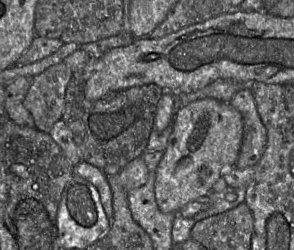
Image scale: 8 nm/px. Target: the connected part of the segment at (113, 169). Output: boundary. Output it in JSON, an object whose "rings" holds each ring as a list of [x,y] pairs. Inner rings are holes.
{"rings":[[[100,56],[92,57],[78,70],[73,71],[66,89],[62,120],[73,134],[82,161],[99,168],[107,176],[118,175],[123,167],[146,151],[154,128],[158,102],[164,91],[155,84],[148,84],[111,92],[98,100],[88,100],[84,87],[99,60]]]}

